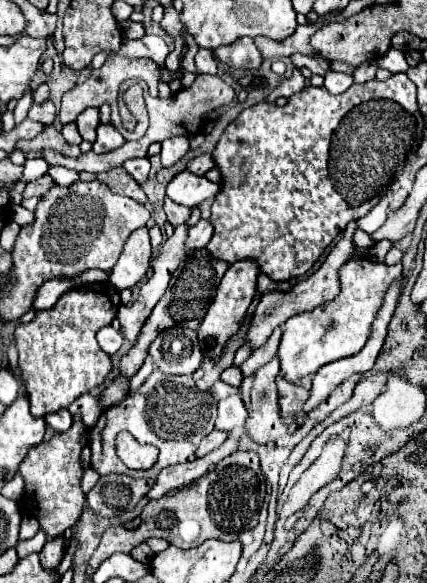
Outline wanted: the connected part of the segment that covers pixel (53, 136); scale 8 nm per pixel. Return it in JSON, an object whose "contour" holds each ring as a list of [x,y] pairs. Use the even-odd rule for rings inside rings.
{"contour":[[[46,127],[40,135],[36,135],[34,139],[30,141],[18,141],[16,145],[18,149],[22,151],[40,151],[40,149],[56,149],[64,155],[70,155],[70,157],[78,157],[80,155],[80,147],[76,145],[68,145],[62,137],[60,131],[56,131],[54,127]]]}

